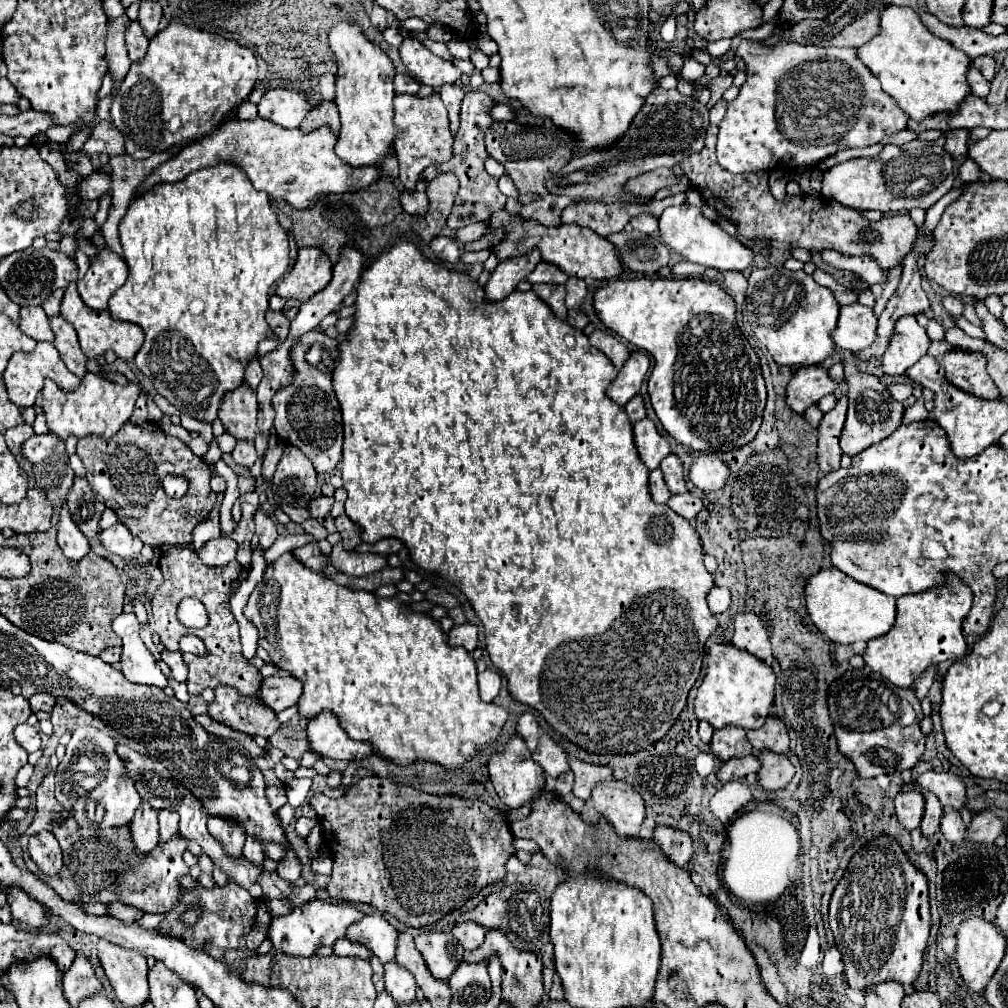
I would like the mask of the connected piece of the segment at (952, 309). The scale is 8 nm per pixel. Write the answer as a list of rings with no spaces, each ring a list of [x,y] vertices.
[[[947,295],[943,297],[943,307],[951,313],[951,315],[961,315],[963,313],[963,301],[955,295]]]

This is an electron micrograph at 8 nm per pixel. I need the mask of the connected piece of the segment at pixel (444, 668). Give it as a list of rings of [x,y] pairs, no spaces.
[[[289,553],[281,555],[277,561],[273,561],[271,565],[267,565],[265,575],[261,579],[261,583],[257,583],[255,591],[251,593],[243,615],[259,629],[259,645],[269,653],[271,663],[275,667],[279,667],[281,671],[287,671],[291,677],[299,679],[303,683],[303,695],[297,703],[299,707],[299,717],[305,719],[313,719],[317,717],[321,711],[331,711],[343,731],[355,739],[355,741],[367,741],[373,747],[373,753],[399,765],[399,767],[407,767],[415,761],[429,761],[429,763],[437,763],[445,769],[457,769],[463,767],[467,763],[467,757],[461,753],[461,745],[471,741],[475,745],[473,757],[477,757],[483,749],[487,749],[489,745],[493,745],[497,741],[497,737],[503,731],[503,725],[507,723],[509,713],[499,707],[499,705],[489,705],[485,701],[479,699],[479,691],[477,691],[477,669],[475,669],[475,661],[471,659],[471,655],[461,649],[461,647],[449,647],[447,645],[447,635],[441,631],[439,623],[425,617],[425,615],[415,615],[411,611],[407,611],[405,607],[401,607],[395,599],[379,599],[373,593],[367,591],[351,591],[343,585],[337,585],[335,581],[323,577],[321,573],[313,573],[309,569],[301,569],[301,565],[297,565],[297,561],[293,561],[293,557],[289,557]]]

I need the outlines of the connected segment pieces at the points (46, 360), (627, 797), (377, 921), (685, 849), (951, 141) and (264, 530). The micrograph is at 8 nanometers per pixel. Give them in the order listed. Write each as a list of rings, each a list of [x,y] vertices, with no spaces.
[[[37,343],[33,353],[15,353],[11,357],[5,373],[3,373],[3,381],[5,381],[7,393],[9,393],[9,401],[13,401],[21,409],[35,405],[35,399],[41,393],[45,379],[53,379],[61,387],[61,391],[65,391],[65,393],[75,391],[81,383],[81,379],[77,375],[73,375],[73,373],[69,373],[69,369],[65,369],[65,363],[61,361],[53,343]]]
[[[603,781],[591,793],[591,799],[581,811],[581,819],[597,825],[601,817],[615,829],[619,837],[637,837],[645,819],[641,795],[623,781]]]
[[[373,913],[373,915],[363,915],[359,921],[351,923],[345,937],[349,941],[357,941],[373,949],[373,953],[385,965],[395,957],[397,933],[399,933],[397,927],[393,927],[381,913]]]
[[[655,827],[653,831],[653,841],[657,841],[661,853],[673,861],[675,865],[683,867],[691,861],[693,849],[689,843],[689,837],[681,833],[679,829],[665,829],[665,827]]]
[[[951,129],[945,135],[945,145],[943,149],[957,161],[963,163],[967,159],[967,141],[969,141],[971,129]]]
[[[257,511],[255,515],[253,515],[253,519],[255,519],[255,527],[257,527],[257,535],[259,535],[259,545],[263,547],[263,549],[269,549],[273,543],[275,543],[275,539],[277,539],[277,529],[275,529],[275,523],[263,513],[263,511]]]

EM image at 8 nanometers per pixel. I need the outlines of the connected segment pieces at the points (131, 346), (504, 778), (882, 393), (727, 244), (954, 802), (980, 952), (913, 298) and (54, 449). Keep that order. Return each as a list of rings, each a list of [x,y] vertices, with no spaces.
[[[71,281],[65,289],[65,297],[61,301],[61,317],[75,327],[75,331],[79,335],[81,349],[83,349],[87,359],[97,359],[99,355],[105,355],[107,351],[115,351],[115,355],[119,359],[129,363],[129,361],[133,361],[137,349],[141,347],[141,341],[143,341],[141,329],[137,329],[137,325],[129,325],[125,321],[113,321],[107,311],[105,313],[93,313],[93,309],[89,309],[81,301],[81,297],[77,293],[77,281]]]
[[[517,735],[511,737],[511,741],[503,749],[503,753],[497,753],[491,757],[487,767],[489,767],[489,777],[491,777],[491,783],[493,783],[499,799],[505,805],[509,805],[511,809],[519,809],[523,805],[529,805],[529,801],[537,799],[541,795],[541,789],[545,787],[541,765],[533,763],[529,749],[525,749],[525,743]]]
[[[847,351],[841,353],[845,357],[845,379],[849,383],[849,411],[841,433],[841,449],[843,453],[853,457],[861,449],[867,449],[869,445],[883,441],[895,429],[901,427],[901,405],[893,405],[893,397],[887,391],[887,387],[879,381],[879,377],[857,371],[857,367],[853,365],[853,355]]]
[[[687,203],[667,207],[659,217],[659,233],[663,243],[675,249],[685,261],[713,267],[717,271],[745,271],[747,267],[753,265],[753,257],[755,257],[753,249],[745,247],[739,239],[731,237],[715,221],[705,219],[699,207],[691,207]]]
[[[927,771],[919,775],[915,781],[909,781],[903,785],[905,789],[927,789],[937,795],[941,805],[949,809],[963,809],[965,805],[965,783],[961,777],[953,773],[937,773],[937,771]]]
[[[967,919],[957,927],[957,949],[955,949],[955,963],[963,977],[967,989],[981,993],[989,983],[989,977],[995,973],[1001,957],[1005,953],[1005,937],[1001,931],[983,919]]]
[[[919,229],[919,241],[915,245],[915,251],[911,251],[905,257],[905,273],[901,277],[901,285],[897,287],[897,293],[889,299],[885,311],[879,317],[879,327],[877,327],[877,341],[857,353],[859,359],[871,359],[879,357],[885,353],[885,345],[889,343],[889,337],[893,333],[895,321],[905,315],[905,313],[925,313],[929,309],[929,299],[925,291],[921,289],[921,275],[917,269],[917,255],[925,255],[933,247],[933,237],[923,239],[923,229]]]
[[[53,433],[33,435],[23,443],[21,455],[25,461],[33,465],[33,477],[37,481],[37,489],[53,505],[51,525],[57,525],[59,513],[67,503],[67,493],[75,477],[73,469],[69,467],[69,455],[65,451],[65,443],[57,441]]]

